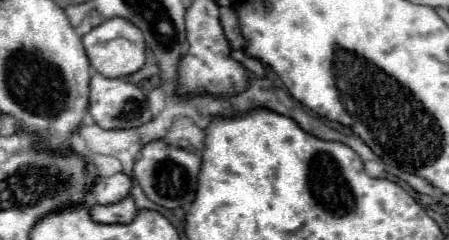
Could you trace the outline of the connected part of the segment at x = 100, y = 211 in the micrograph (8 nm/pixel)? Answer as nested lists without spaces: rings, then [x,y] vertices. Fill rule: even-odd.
[[[128,196],[116,204],[108,204],[108,206],[92,206],[90,208],[90,214],[96,222],[102,222],[102,224],[128,224],[134,220],[138,208],[134,204],[134,200]]]

